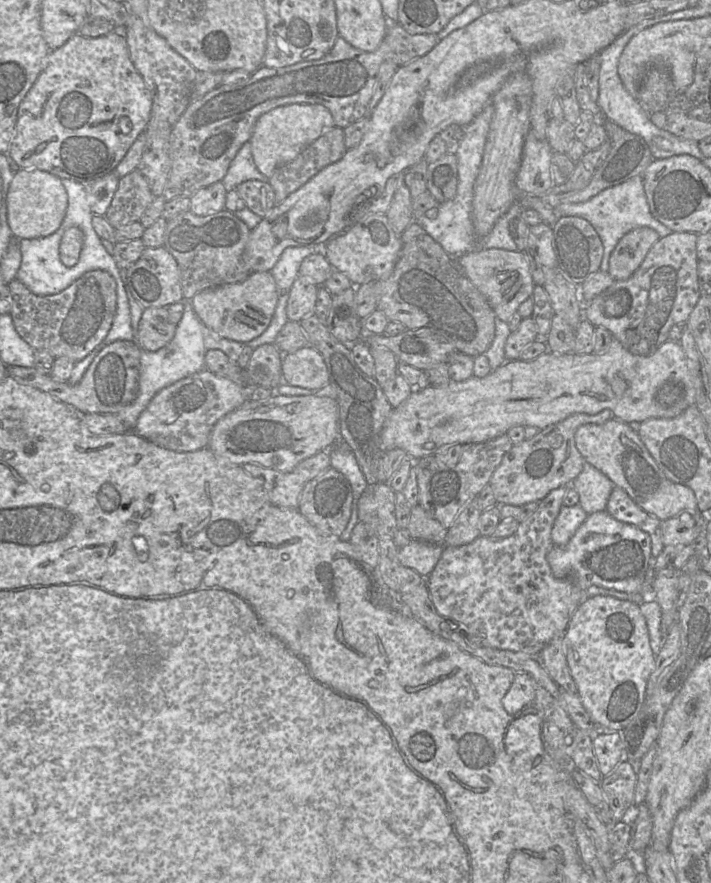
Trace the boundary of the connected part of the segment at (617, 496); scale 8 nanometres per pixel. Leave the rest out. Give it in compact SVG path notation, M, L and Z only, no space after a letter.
M615 487L605 507L613 518L623 523L638 527L652 537L652 554L659 556L665 547L660 536L661 520L640 508L629 495L619 487Z

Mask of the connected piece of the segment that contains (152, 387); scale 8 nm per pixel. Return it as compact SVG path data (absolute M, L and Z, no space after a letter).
M187 302L182 317L177 324L173 339L156 351L141 349L140 378L137 395L130 404L115 414L127 426L129 431L133 430L141 413L160 390L205 368L207 349L204 345L204 337L207 330L209 329L201 322L192 310L190 303Z

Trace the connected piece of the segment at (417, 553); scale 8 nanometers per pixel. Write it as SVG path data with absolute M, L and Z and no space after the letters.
M412 540L399 548L398 559L403 566L415 570L426 578L437 565L442 551L443 544Z

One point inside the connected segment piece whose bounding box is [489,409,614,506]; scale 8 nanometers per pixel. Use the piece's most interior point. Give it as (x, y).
(532, 468)

